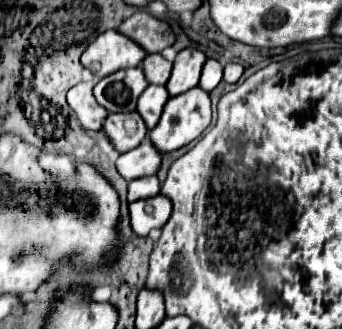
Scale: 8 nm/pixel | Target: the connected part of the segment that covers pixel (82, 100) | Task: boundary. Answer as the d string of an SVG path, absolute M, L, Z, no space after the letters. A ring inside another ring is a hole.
M81 82L67 92L67 104L77 114L85 130L101 130L105 116L109 114L103 106L97 104L93 96L93 82Z

